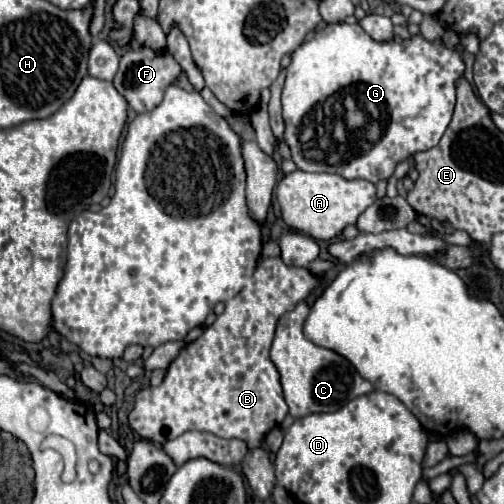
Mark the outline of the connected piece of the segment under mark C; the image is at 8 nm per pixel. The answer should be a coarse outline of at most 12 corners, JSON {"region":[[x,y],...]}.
{"region":[[307,302],[279,318],[271,360],[293,418],[373,390],[305,338]]}

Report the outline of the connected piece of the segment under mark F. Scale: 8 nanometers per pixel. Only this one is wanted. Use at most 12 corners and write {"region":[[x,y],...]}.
{"region":[[129,50],[113,84],[143,114],[181,74],[169,50]]}

